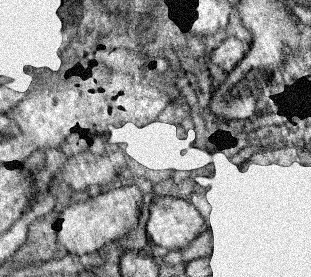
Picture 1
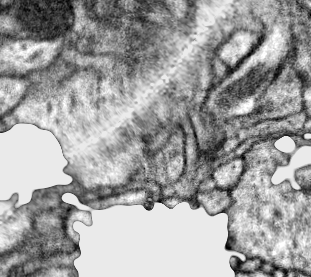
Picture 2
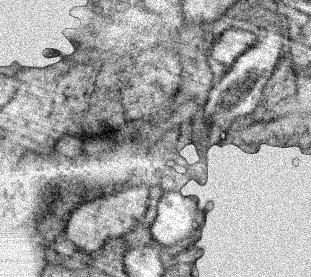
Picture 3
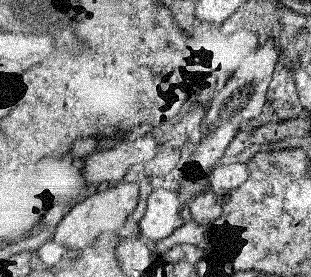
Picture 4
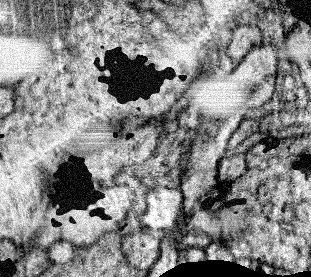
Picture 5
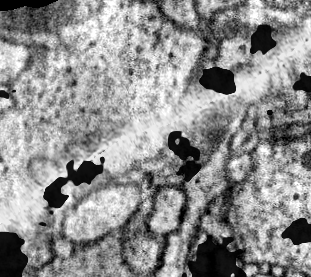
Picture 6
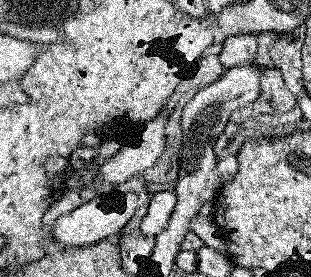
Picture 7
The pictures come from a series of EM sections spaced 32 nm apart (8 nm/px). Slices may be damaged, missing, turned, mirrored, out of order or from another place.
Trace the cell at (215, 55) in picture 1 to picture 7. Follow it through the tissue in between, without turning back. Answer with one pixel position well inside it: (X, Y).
(242, 51)

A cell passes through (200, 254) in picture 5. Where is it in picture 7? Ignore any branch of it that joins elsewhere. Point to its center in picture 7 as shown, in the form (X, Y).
(187, 261)

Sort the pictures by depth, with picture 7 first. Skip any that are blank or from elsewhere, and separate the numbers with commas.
7, 6, 5, 4, 3, 2, 1

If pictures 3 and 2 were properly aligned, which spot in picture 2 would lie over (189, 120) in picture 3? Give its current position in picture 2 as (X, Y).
(189, 121)

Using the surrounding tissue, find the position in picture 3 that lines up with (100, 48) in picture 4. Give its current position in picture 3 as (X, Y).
(90, 55)

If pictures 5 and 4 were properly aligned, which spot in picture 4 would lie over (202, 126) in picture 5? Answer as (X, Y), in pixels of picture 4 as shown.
(200, 136)

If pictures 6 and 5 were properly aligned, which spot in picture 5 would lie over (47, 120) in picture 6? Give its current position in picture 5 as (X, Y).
(48, 125)

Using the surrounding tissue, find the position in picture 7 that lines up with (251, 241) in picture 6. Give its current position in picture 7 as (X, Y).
(245, 245)

